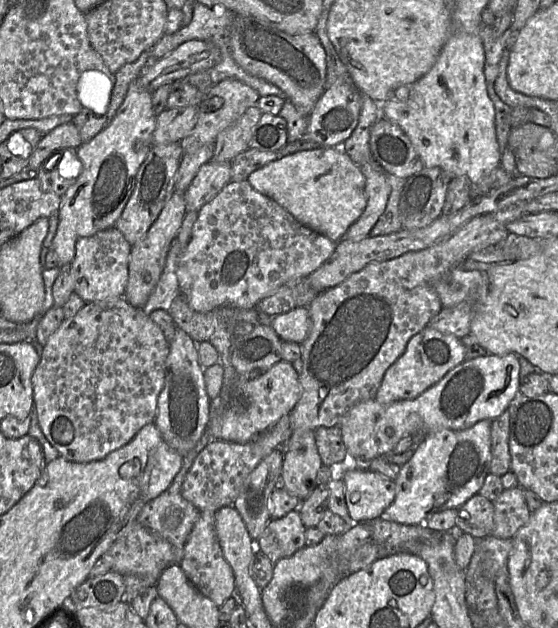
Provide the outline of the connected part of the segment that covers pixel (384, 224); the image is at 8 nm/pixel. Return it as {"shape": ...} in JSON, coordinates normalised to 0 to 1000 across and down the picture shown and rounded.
{"shape":[[[692,274],[694,288],[701,298],[688,338],[661,371],[663,377],[695,374],[720,365],[715,339],[715,318],[728,283],[719,283]]]}

